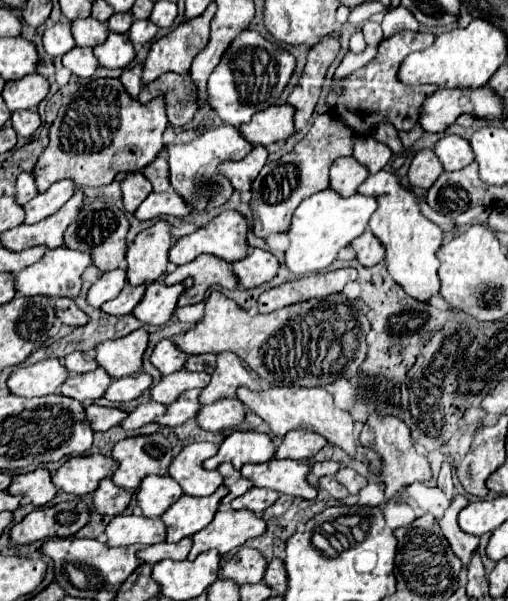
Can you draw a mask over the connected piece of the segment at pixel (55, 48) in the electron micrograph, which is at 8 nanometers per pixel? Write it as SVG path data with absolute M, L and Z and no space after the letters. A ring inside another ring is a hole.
M56 23L54 27L48 27L44 31L42 37L44 49L46 53L54 59L54 57L62 57L64 53L68 53L74 47L74 37L70 33L70 25L60 25Z

